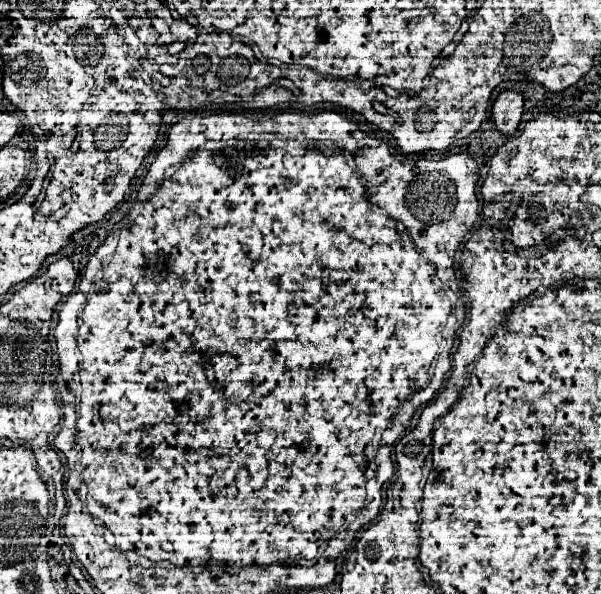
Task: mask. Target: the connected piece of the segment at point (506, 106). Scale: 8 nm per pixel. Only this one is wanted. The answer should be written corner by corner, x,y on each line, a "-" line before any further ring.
505,89
493,101
493,121
503,135
513,135
523,115
523,93

